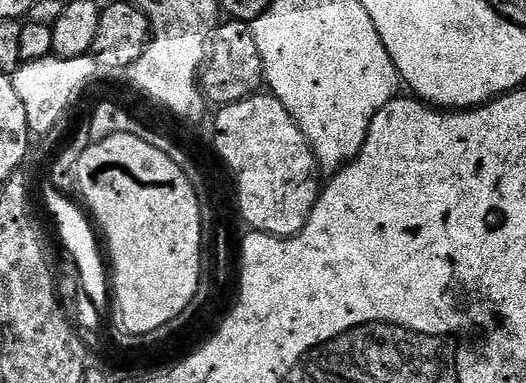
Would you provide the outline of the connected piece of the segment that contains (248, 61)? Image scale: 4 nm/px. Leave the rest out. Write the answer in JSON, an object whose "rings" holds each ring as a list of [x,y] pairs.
{"rings":[[[245,21],[225,22],[222,22],[211,36],[211,46],[199,76],[206,100],[210,104],[217,103],[216,105],[238,103],[248,99],[250,95],[258,94],[263,87],[261,58],[255,45],[252,26]]]}

